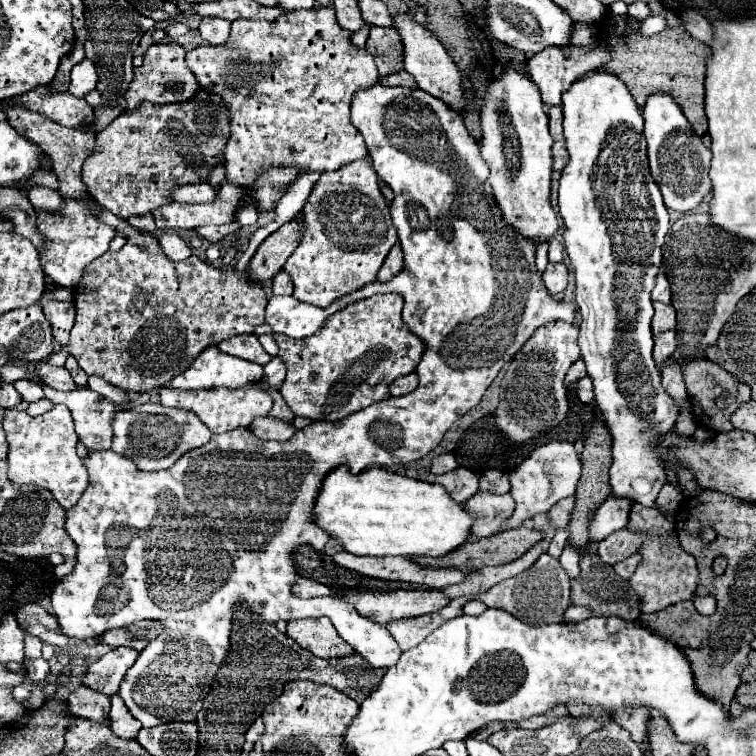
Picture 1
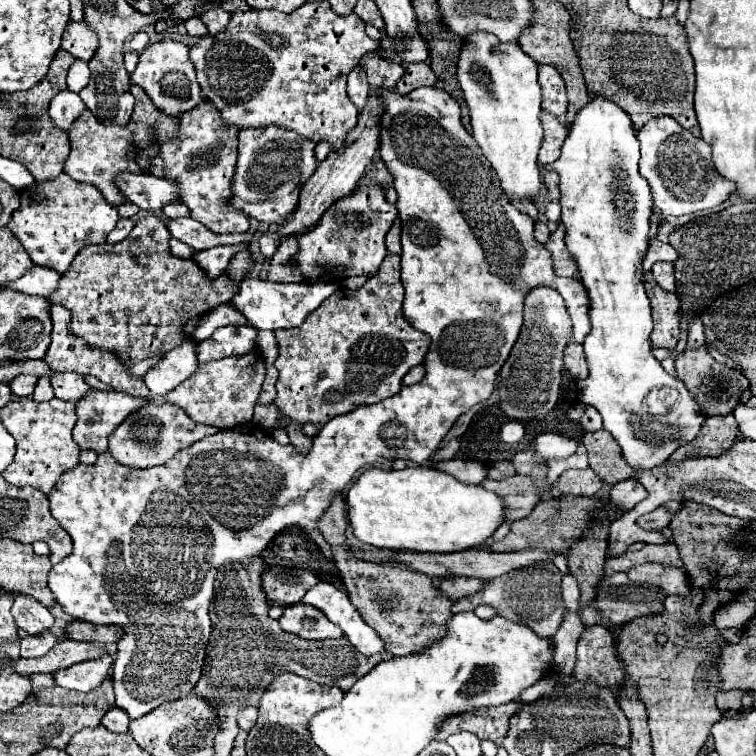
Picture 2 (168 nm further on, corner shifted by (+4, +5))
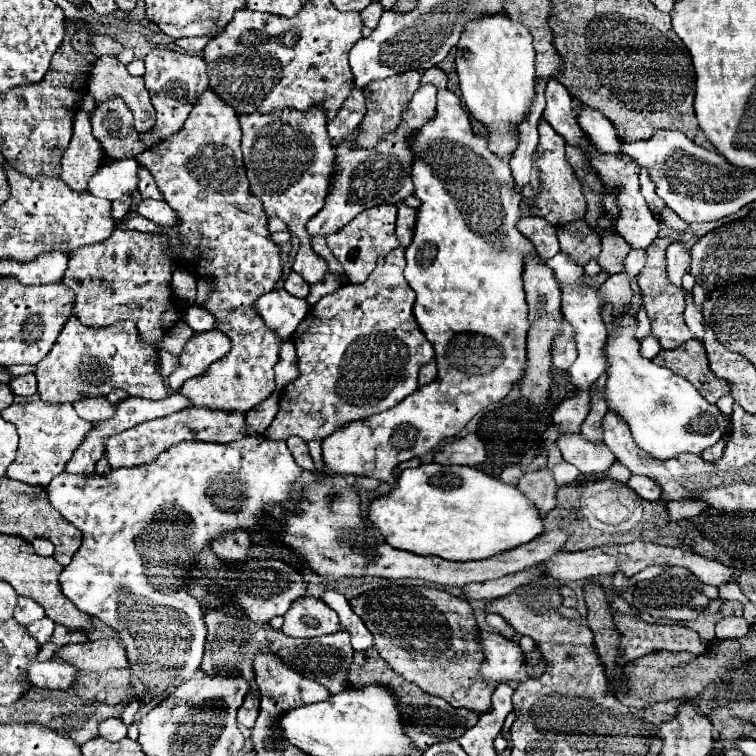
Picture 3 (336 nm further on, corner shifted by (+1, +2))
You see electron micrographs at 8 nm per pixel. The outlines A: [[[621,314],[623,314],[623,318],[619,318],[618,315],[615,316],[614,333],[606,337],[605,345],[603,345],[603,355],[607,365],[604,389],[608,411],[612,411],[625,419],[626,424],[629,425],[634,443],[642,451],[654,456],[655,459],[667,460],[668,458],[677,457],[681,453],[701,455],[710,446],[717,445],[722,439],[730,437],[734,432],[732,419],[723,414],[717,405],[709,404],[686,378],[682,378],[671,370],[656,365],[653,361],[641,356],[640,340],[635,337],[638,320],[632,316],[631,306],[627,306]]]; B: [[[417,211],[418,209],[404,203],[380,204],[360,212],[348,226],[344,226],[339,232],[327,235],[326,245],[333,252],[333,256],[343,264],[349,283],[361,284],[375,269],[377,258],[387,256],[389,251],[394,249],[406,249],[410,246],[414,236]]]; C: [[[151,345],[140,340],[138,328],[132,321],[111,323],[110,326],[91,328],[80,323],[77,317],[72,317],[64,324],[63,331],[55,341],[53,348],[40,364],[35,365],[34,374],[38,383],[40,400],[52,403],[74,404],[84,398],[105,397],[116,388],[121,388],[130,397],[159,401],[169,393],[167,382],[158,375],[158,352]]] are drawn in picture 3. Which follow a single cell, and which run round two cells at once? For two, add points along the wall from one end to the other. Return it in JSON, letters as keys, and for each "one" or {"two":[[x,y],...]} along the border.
{"A":"one","B":{"two":[[398,205],[395,235],[401,247]]},"C":"one"}

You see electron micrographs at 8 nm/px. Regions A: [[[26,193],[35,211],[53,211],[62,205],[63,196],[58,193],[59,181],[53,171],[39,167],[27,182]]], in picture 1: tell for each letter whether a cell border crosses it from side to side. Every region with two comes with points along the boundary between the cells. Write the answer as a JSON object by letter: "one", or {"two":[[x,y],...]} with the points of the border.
{"A":{"two":[[28,187],[37,184],[56,189]]}}

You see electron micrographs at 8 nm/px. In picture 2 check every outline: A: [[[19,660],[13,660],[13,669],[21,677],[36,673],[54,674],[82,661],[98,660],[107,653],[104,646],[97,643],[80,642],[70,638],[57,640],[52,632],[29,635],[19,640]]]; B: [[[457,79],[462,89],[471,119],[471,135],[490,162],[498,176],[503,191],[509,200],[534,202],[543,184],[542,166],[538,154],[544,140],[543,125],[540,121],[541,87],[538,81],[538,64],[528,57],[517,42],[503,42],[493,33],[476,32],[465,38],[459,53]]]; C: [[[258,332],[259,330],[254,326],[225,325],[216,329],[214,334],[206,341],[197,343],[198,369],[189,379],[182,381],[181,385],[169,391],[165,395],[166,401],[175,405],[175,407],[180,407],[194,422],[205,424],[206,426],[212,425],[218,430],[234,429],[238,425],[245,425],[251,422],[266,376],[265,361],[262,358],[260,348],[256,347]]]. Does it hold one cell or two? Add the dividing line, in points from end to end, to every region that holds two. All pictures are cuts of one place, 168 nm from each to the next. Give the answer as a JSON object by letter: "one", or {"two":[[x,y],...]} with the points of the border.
{"A":{"two":[[57,640],[43,655],[21,658]]},"B":"one","C":{"two":[[255,347],[239,356],[225,356],[199,364]]}}

